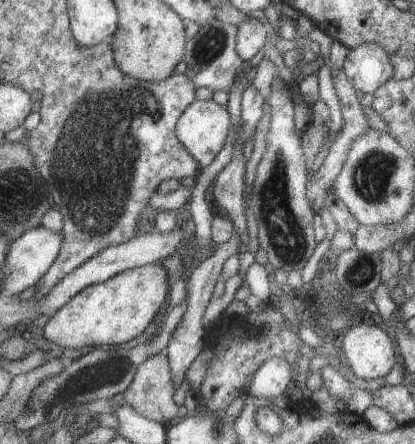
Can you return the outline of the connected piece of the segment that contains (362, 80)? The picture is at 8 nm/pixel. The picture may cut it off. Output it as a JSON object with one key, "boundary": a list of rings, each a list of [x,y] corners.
{"boundary":[[[365,43],[350,49],[344,67],[361,94],[375,95],[396,71],[391,53],[379,43]]]}

